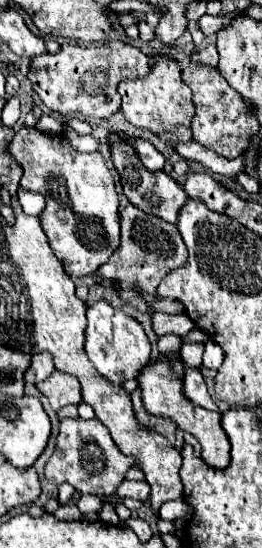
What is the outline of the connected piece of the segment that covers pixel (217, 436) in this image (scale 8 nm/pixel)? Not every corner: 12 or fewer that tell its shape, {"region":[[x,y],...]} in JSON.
{"region":[[180,355],[150,359],[136,381],[144,409],[172,419],[202,445],[202,459],[228,467],[220,415],[184,395]]}

